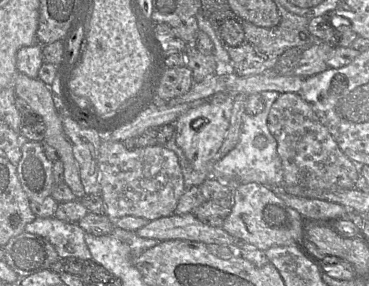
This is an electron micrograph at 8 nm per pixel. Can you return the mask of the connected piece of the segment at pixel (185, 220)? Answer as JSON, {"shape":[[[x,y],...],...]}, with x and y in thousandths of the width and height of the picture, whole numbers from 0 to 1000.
{"shape":[[[523,745],[469,748],[407,773],[366,808],[374,825],[431,843],[512,839],[553,853],[631,857],[659,846],[593,794],[545,776]]]}

